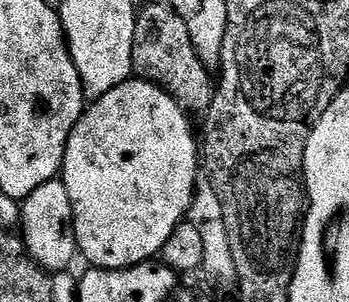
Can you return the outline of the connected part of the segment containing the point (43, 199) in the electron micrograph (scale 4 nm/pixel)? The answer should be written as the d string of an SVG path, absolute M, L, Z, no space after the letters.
M61 179L43 184L35 189L20 206L21 236L29 255L49 273L60 273L70 270L76 257L78 258L78 244L74 234L68 230L72 220L72 205L69 191Z

